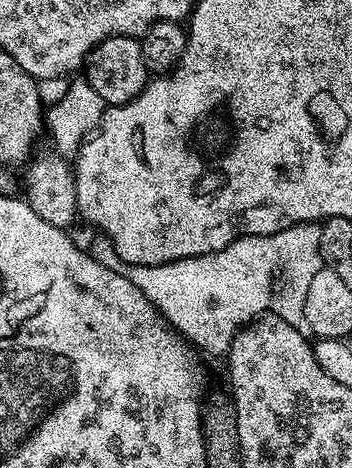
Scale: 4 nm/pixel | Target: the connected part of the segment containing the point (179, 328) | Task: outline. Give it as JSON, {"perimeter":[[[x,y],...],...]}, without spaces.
{"perimeter":[[[294,224],[291,228],[280,230],[271,236],[241,236],[224,250],[193,256],[183,260],[173,260],[167,264],[156,266],[140,266],[124,264],[116,254],[114,244],[104,234],[95,235],[95,240],[88,247],[88,255],[100,266],[108,266],[113,272],[124,274],[132,282],[132,286],[140,286],[144,298],[156,306],[156,310],[170,323],[170,327],[189,342],[199,353],[207,352],[210,356],[225,357],[230,351],[230,344],[239,330],[257,320],[259,316],[279,316],[293,328],[306,328],[304,318],[304,302],[308,298],[308,285],[312,278],[324,267],[320,238],[322,224]]]}

